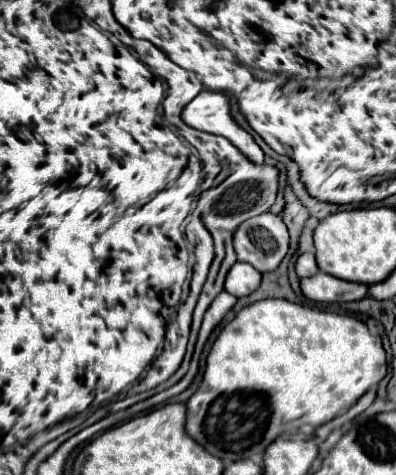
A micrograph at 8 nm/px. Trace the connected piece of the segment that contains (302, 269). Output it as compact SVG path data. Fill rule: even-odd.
M304 252L298 262L296 262L296 274L300 278L306 278L306 276L314 276L318 272L318 264L316 264L316 258L314 258L314 252Z

